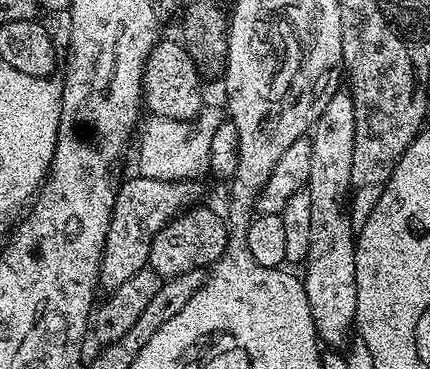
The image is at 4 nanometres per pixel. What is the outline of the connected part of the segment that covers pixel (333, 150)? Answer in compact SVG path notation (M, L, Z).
M340 89L329 97L329 105L321 113L321 117L310 132L311 164L307 174L306 190L311 198L311 212L313 213L313 233L309 253L305 260L307 272L302 272L303 288L309 301L309 313L315 322L315 331L320 340L327 343L328 348L339 349L343 342L346 344L352 338L357 313L357 281L355 280L355 244L357 231L351 228L351 219L343 212L343 202L347 199L347 190L352 190L351 174L353 173L353 145L357 133L357 117L353 109L353 97L350 90Z

